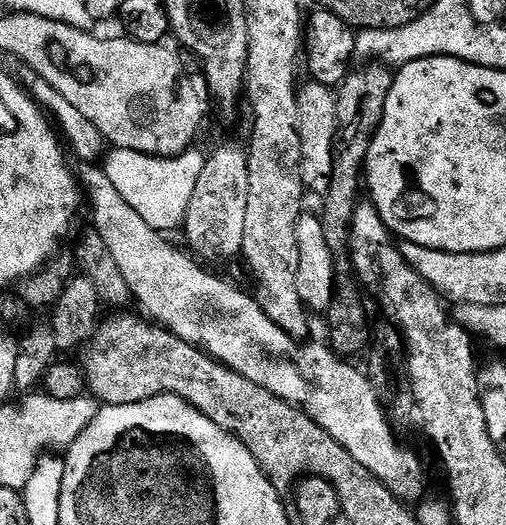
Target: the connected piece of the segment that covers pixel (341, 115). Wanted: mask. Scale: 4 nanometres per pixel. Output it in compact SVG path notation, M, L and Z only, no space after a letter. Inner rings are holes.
M364 62L359 66L361 68L353 67L335 89L338 126L332 147L334 168L330 174L330 186L322 193L324 209L319 209L318 212L322 230L326 234L326 246L330 246L330 254L336 259L336 286L332 305L326 313L328 319L326 340L332 351L341 358L356 358L352 356L358 355L360 351L361 355L370 343L368 312L364 309L365 297L353 275L352 262L348 255L348 239L354 210L362 200L362 177L366 172L372 135L376 133L376 127L382 122L382 114L386 110L386 98L390 98L394 75L389 65L379 62Z

